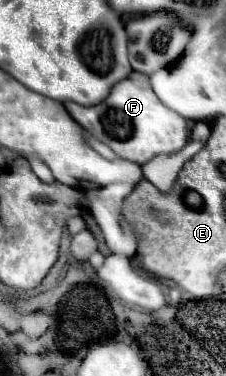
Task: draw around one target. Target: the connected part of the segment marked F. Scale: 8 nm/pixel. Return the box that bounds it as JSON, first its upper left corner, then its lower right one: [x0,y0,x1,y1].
[64,71,190,165]

